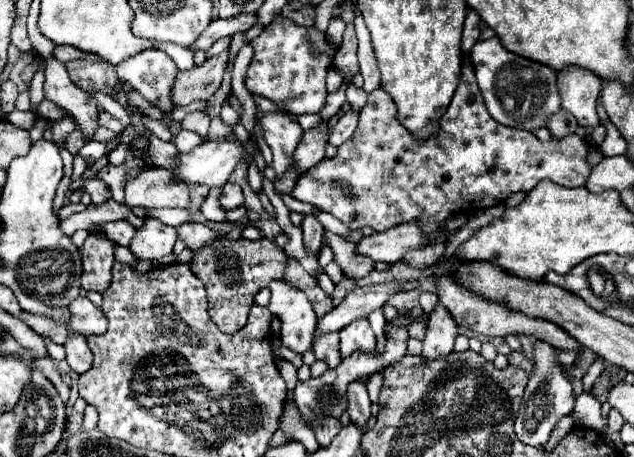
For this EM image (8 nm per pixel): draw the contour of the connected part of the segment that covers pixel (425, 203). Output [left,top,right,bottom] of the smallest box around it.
[293,63,591,237]

